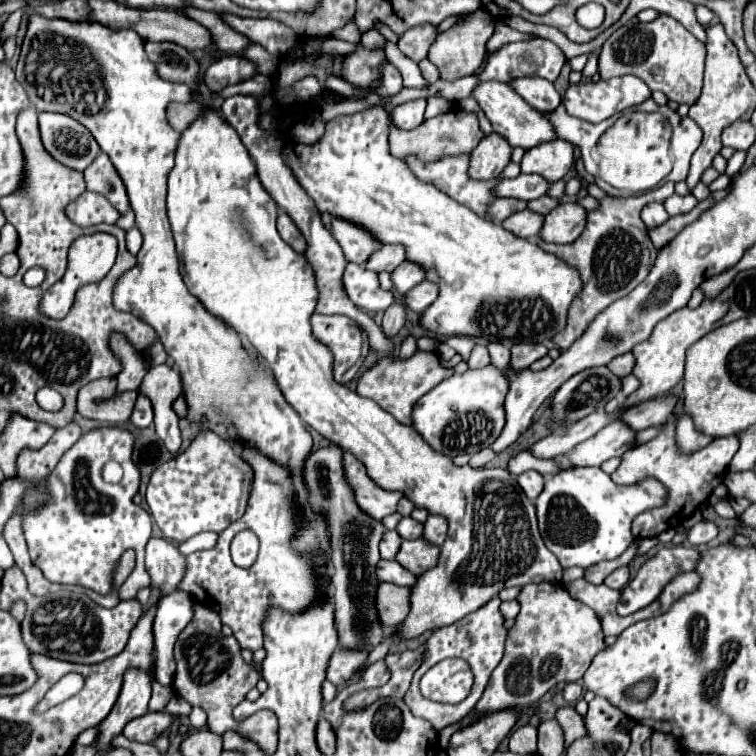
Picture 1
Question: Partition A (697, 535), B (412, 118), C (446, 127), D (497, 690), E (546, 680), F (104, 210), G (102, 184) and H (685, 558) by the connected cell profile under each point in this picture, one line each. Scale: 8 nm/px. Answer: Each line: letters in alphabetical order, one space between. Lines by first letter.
A
B
C
D E
F
G
H

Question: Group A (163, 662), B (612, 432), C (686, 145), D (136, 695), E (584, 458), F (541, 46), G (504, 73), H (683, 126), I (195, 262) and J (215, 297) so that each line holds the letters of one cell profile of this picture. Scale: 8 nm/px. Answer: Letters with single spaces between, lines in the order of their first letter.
A
B E
C H
D
F G
I J

